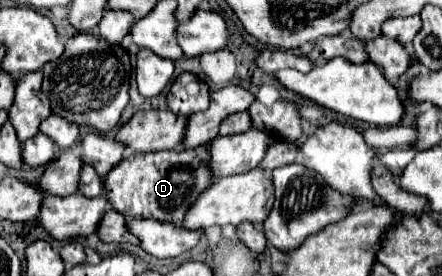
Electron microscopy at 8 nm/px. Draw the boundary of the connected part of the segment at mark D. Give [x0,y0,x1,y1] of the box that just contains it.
[104,145,212,225]

